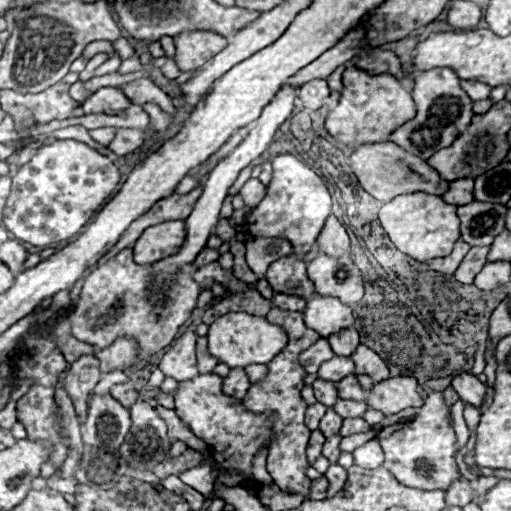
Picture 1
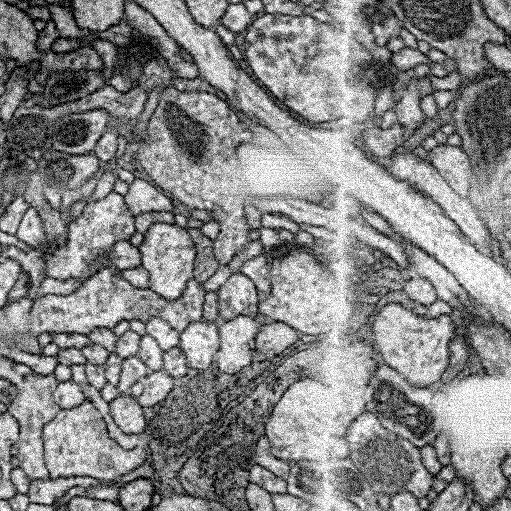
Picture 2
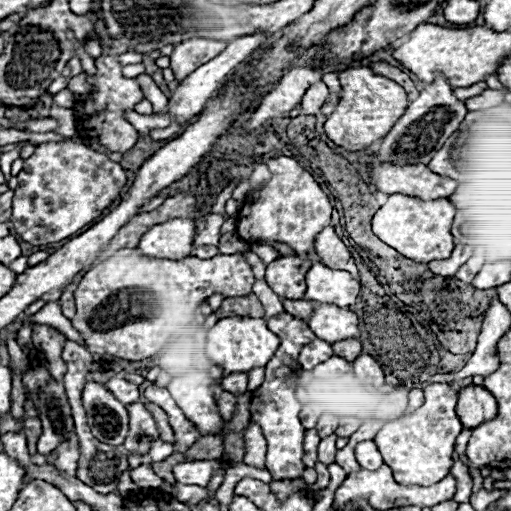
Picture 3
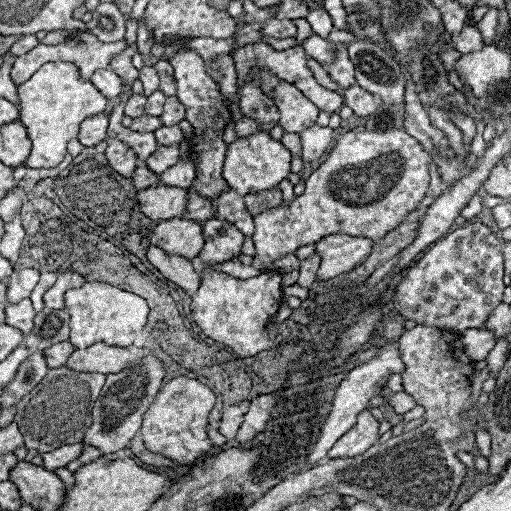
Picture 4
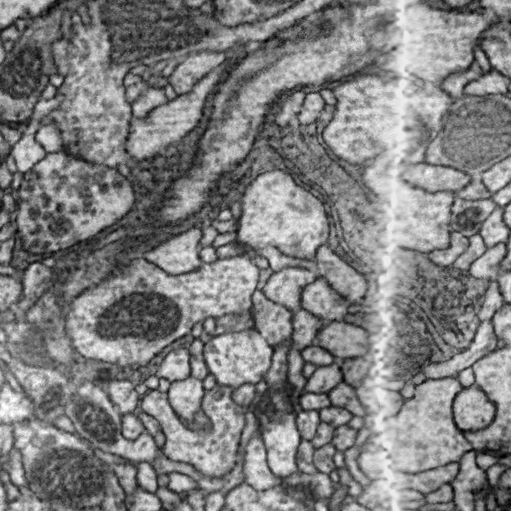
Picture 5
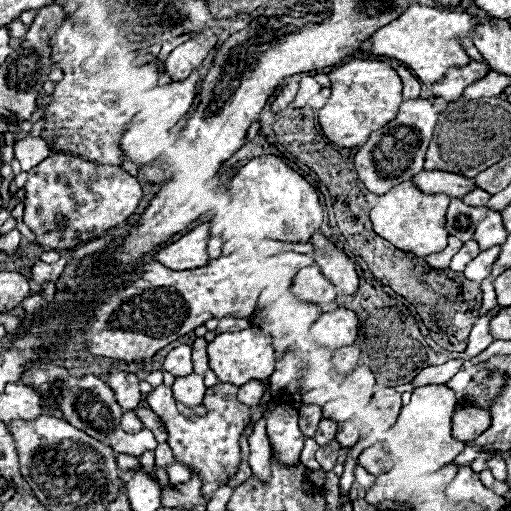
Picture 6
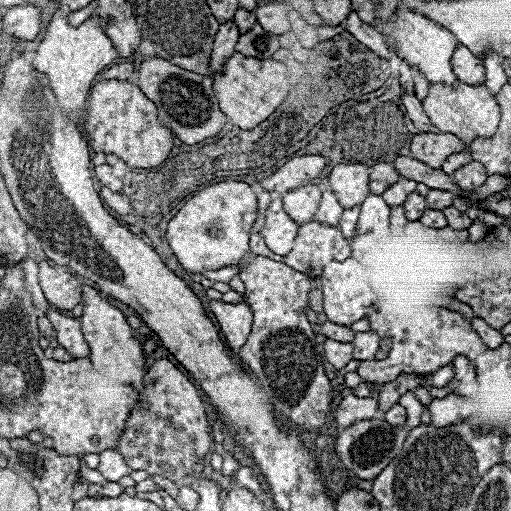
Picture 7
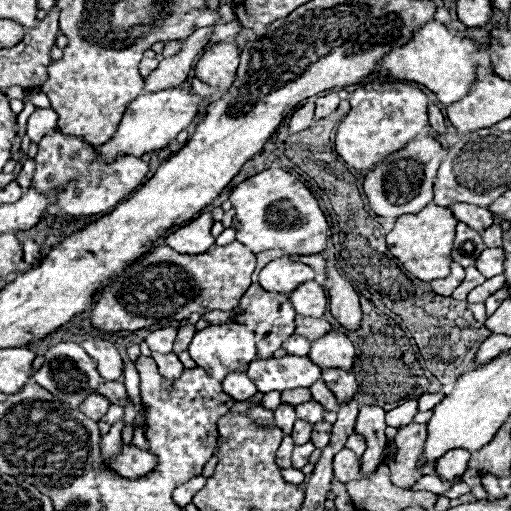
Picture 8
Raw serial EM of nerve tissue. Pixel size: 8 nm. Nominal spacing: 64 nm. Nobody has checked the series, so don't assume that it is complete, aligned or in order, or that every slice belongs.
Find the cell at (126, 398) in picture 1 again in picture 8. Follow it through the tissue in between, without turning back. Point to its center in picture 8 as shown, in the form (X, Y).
(105, 354)

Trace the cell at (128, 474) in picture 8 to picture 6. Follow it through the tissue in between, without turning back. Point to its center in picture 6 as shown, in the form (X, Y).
(190, 497)

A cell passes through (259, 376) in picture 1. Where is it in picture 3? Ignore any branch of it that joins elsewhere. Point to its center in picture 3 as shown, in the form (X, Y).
(256, 377)

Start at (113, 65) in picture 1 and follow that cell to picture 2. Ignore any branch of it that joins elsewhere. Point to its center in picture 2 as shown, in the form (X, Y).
(452, 83)

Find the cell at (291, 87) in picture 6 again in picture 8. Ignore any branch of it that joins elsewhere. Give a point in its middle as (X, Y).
(303, 118)

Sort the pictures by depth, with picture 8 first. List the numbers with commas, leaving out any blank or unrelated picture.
8, 7, 6, 5, 4, 3, 2, 1

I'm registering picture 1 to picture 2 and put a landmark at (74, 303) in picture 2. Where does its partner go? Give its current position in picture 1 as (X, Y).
(277, 440)

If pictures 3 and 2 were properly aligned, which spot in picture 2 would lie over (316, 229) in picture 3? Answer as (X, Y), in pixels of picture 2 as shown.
(288, 321)

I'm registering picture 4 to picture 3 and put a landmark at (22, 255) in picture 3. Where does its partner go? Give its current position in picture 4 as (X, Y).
(485, 210)

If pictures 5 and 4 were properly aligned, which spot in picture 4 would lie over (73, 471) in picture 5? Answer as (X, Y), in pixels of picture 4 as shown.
(394, 18)

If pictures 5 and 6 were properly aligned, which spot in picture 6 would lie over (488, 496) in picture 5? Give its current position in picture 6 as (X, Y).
(483, 500)

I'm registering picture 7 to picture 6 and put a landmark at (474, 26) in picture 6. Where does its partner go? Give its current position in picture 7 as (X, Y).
(71, 0)

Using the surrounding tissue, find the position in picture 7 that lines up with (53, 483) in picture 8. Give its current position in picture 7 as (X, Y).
(473, 468)

